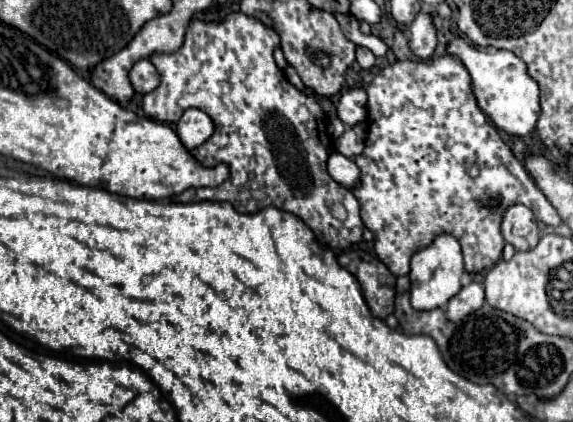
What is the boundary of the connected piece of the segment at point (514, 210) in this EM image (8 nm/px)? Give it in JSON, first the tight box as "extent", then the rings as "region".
{"extent":[502,205,538,251],"region":[[[512,205],[502,221],[502,235],[516,251],[530,251],[538,245],[538,221],[524,205]]]}

